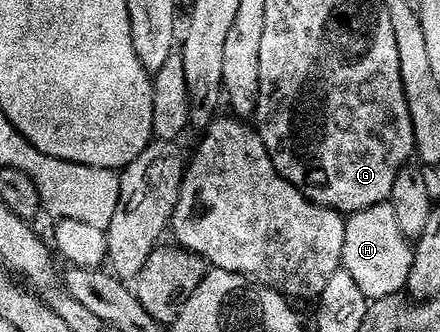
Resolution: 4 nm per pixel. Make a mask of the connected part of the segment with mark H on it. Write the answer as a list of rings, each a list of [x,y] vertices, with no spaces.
[[[381,202],[367,210],[361,210],[346,218],[344,232],[344,256],[342,269],[356,280],[360,292],[368,300],[402,294],[408,284],[408,276],[414,263],[414,246],[400,230],[396,212],[390,202]]]

